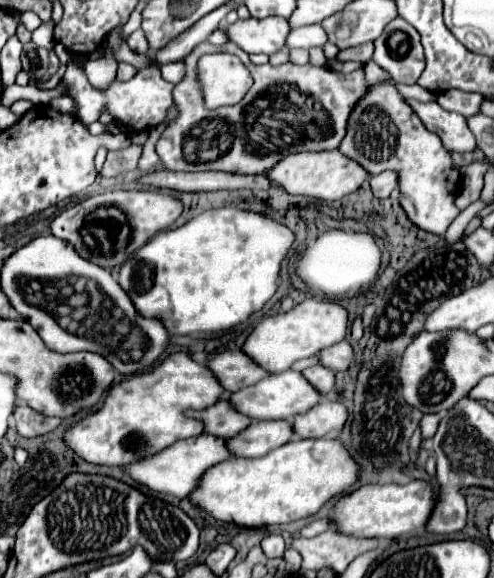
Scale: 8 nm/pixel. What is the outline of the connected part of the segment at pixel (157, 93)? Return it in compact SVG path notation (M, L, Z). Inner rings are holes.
M76 63L68 65L66 75L62 77L62 83L68 85L70 97L78 103L78 119L84 125L90 125L98 121L98 117L106 111L112 115L116 123L122 125L124 131L128 133L140 133L156 127L158 123L164 121L164 115L168 113L168 105L172 105L172 83L164 81L160 75L158 67L148 67L138 71L130 81L118 81L114 79L108 89L100 91L90 85L86 75L80 71Z

